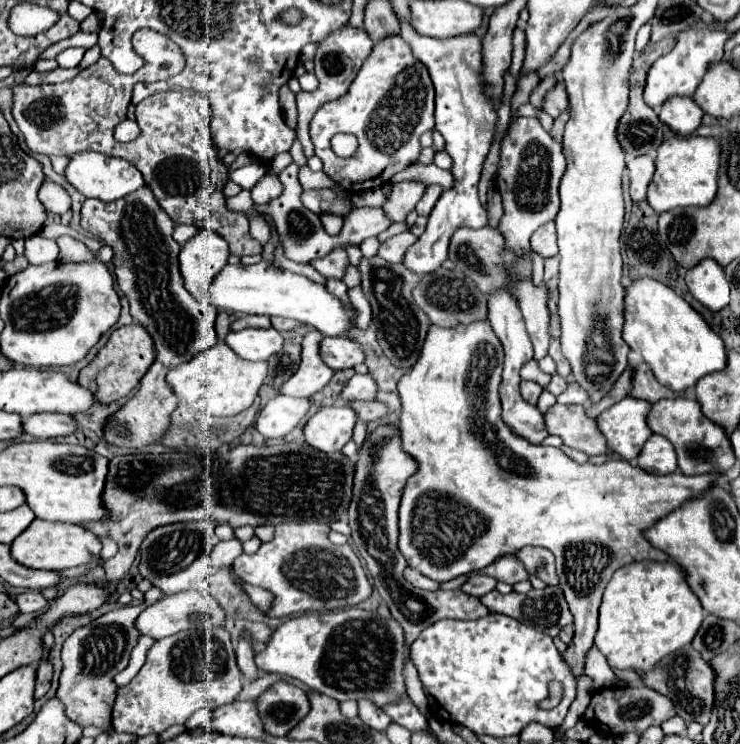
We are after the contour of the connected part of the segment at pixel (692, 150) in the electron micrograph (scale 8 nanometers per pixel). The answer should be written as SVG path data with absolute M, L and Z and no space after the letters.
M688 135L688 137L666 139L658 147L656 173L648 185L646 201L656 213L662 213L674 207L686 207L686 205L704 207L716 195L718 167L720 167L720 151L718 151L718 143L712 137Z

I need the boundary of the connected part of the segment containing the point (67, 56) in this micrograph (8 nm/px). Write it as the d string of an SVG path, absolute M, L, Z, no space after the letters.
M70 47L62 53L56 55L56 61L60 67L78 67L80 61L84 57L84 49L78 49L78 47Z

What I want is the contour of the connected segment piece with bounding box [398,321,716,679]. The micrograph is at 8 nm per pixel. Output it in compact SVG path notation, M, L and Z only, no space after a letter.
M474 321L450 329L430 325L420 359L398 383L402 399L402 449L418 461L418 473L408 479L400 501L398 549L406 557L408 567L438 583L484 569L498 557L514 555L526 545L550 549L556 555L560 587L574 615L574 637L562 653L562 659L572 669L572 675L580 679L598 629L602 593L612 575L620 567L636 561L668 561L664 551L654 549L644 539L642 529L652 527L686 499L698 497L698 493L712 485L716 475L686 477L680 471L658 475L632 467L626 459L604 465L580 465L556 447L534 447L518 437L500 417L498 385L502 379L502 361L502 343L488 321Z

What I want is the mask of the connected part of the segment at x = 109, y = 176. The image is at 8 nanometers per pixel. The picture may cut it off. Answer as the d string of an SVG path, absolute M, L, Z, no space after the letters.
M94 151L74 155L74 159L70 159L70 165L66 167L64 177L84 197L92 197L92 199L100 199L100 201L116 201L116 199L122 199L122 197L138 191L140 187L144 187L144 179L132 163L128 163L126 159L118 159L118 157L98 155Z

